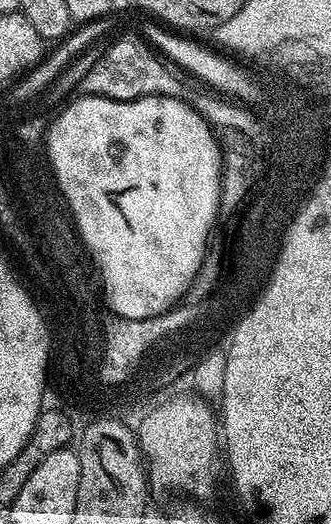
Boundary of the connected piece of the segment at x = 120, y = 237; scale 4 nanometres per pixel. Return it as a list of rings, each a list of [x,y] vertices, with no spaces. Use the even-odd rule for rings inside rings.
[[[151,94],[145,97],[131,99],[129,101],[117,101],[115,99],[109,99],[105,97],[86,97],[77,98],[68,103],[67,106],[59,114],[56,115],[50,121],[47,133],[47,162],[51,167],[51,174],[57,177],[55,181],[55,186],[60,190],[61,197],[64,198],[68,210],[72,214],[72,223],[76,229],[76,236],[79,239],[80,245],[85,246],[87,249],[93,253],[93,262],[97,265],[97,274],[101,277],[101,282],[103,285],[109,289],[109,303],[107,303],[108,309],[112,313],[119,315],[119,317],[130,318],[131,320],[143,320],[147,317],[157,317],[160,314],[168,314],[170,310],[178,305],[182,300],[181,297],[188,295],[190,293],[190,286],[193,283],[194,278],[198,274],[198,271],[202,269],[202,265],[197,262],[197,254],[199,253],[199,239],[205,237],[205,225],[207,225],[210,220],[218,220],[219,212],[217,209],[221,206],[221,178],[223,179],[223,157],[222,149],[218,143],[217,138],[214,135],[214,130],[209,126],[208,121],[196,110],[196,108],[190,104],[184,98],[172,98],[169,95],[161,94]]]

